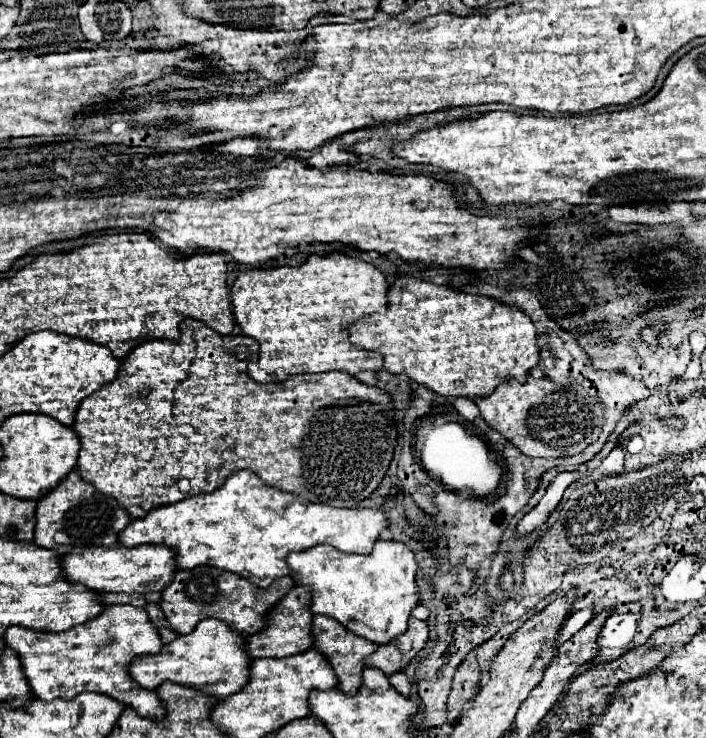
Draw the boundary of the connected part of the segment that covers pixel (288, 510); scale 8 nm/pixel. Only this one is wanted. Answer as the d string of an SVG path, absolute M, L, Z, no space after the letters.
M237 471L237 473L231 473L225 483L221 487L217 487L213 493L199 493L195 497L187 497L179 503L171 503L171 505L159 505L155 509L151 509L151 513L147 513L143 519L133 519L121 533L119 533L119 543L125 545L125 547L137 547L137 545L163 545L163 547L169 547L171 551L175 551L175 565L177 569L193 569L197 565L209 565L209 567L219 567L223 571L231 571L231 573L237 573L245 579L249 579L251 583L259 585L259 587L267 587L271 585L271 581L279 579L279 577L285 577L289 575L289 567L287 567L287 553L291 551L305 551L309 547L315 547L315 545L331 545L339 551L351 551L351 553L371 553L373 549L373 543L379 539L379 533L387 527L387 517L379 511L379 509L337 509L337 507L327 507L327 505L317 505L317 503L311 503L299 495L291 495L291 493L283 493L279 489L273 489L273 487L267 487L255 473L251 471Z

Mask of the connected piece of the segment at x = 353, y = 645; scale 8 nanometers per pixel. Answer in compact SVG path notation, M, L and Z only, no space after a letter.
M313 615L313 627L311 627L311 635L313 635L313 649L317 649L319 653L325 655L325 659L331 663L335 675L337 675L337 687L351 695L357 693L359 689L359 673L363 671L363 657L371 655L375 651L375 643L353 635L349 629L345 629L343 625L339 625L335 619L327 617L327 615Z

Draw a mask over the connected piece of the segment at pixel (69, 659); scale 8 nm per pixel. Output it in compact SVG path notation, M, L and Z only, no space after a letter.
M105 605L97 617L79 627L71 627L61 633L9 627L3 641L19 655L27 683L37 699L71 699L79 693L95 691L133 707L143 717L159 719L165 713L157 693L145 691L127 673L127 665L133 657L157 653L163 645L145 609L137 609L133 605Z

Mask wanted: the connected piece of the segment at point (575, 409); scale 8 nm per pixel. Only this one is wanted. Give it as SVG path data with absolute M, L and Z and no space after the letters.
M527 377L525 383L517 379L501 383L489 397L475 397L481 417L489 427L509 439L521 453L529 457L571 457L581 453L591 439L599 437L603 425L601 405L587 395L579 385L553 383L547 377Z

